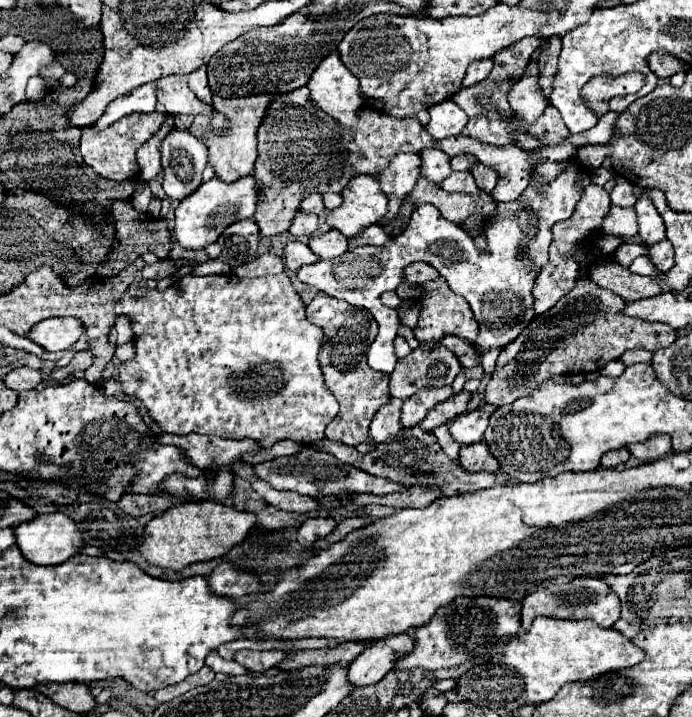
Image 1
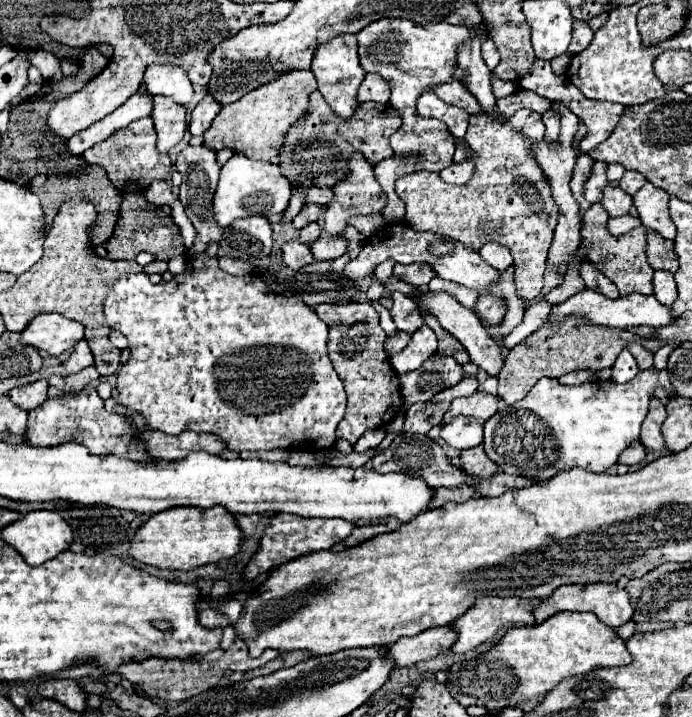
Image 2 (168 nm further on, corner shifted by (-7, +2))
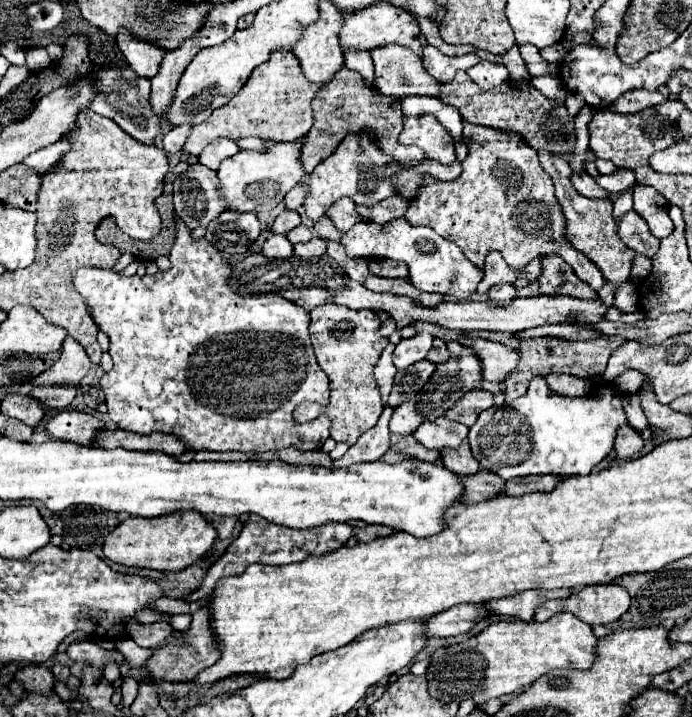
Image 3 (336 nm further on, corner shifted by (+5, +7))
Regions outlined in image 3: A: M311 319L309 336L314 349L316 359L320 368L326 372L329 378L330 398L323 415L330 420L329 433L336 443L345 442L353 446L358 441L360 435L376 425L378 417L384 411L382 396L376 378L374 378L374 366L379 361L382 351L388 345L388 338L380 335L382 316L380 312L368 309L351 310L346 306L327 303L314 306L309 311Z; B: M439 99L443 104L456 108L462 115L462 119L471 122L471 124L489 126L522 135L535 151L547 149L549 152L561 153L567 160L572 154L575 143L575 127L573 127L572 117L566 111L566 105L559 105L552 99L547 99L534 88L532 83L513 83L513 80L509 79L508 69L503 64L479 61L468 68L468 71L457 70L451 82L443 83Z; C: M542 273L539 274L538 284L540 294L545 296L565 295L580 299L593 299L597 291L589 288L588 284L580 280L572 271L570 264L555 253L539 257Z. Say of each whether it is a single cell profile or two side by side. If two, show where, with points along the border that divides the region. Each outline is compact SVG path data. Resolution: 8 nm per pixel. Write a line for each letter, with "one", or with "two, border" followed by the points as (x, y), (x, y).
A: one
B: two, border (467, 71), (467, 75), (484, 89), (489, 89), (508, 79)
C: one

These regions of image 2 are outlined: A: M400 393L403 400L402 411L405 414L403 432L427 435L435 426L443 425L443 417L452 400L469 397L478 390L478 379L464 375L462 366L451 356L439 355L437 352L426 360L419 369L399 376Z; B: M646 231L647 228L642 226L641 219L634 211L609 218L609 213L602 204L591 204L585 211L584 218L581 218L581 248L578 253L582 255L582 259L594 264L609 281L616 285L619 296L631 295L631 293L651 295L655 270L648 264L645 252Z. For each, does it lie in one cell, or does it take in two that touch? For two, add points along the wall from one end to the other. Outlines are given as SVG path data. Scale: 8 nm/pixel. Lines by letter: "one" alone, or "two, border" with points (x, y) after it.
A: two, border (464, 375), (456, 384), (443, 388), (426, 401), (411, 404), (403, 411)
B: two, border (609, 218), (606, 228), (615, 235), (622, 234), (635, 226), (641, 225)

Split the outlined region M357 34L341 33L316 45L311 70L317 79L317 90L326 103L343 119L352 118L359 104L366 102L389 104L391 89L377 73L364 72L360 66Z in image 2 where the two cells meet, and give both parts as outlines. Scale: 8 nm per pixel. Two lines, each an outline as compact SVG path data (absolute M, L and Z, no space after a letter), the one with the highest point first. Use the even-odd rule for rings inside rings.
M341 33L316 45L311 70L317 79L317 90L326 103L343 119L352 118L359 107L357 94L367 72L360 66L357 34Z
M367 73L358 91L357 103L373 102L389 104L390 97L391 89L388 82L377 73Z

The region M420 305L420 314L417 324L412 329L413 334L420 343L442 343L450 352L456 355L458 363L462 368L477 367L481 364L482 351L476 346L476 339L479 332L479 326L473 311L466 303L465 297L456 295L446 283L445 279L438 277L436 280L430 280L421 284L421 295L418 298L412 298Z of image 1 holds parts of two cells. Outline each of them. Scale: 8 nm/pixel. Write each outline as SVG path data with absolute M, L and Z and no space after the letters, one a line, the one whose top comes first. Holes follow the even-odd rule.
M442 277L421 284L420 297L412 298L412 301L420 305L417 324L412 329L420 343L440 343L446 336L457 336L469 343L476 343L479 326L469 303L466 303L465 297L456 295Z
M446 336L440 342L456 355L456 359L462 368L477 367L481 364L482 351L465 339L460 339L457 336Z

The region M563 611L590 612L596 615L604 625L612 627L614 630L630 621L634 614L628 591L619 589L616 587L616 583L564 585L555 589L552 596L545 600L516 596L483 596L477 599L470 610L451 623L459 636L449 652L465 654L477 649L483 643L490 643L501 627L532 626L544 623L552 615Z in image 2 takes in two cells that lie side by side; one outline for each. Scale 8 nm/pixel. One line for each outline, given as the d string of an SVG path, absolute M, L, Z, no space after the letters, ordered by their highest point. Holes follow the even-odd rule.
M600 582L558 587L558 589L554 590L550 598L545 598L545 600L540 602L536 610L534 610L536 624L544 623L552 615L562 613L563 611L590 612L596 615L604 625L612 627L614 630L627 623L627 621L630 621L634 614L634 608L631 605L628 591L619 589L616 587L616 583Z
M483 596L464 615L453 621L452 627L459 636L449 650L452 654L465 654L477 649L483 643L490 643L501 627L532 626L536 624L534 610L543 601L539 598L521 598L516 596Z

